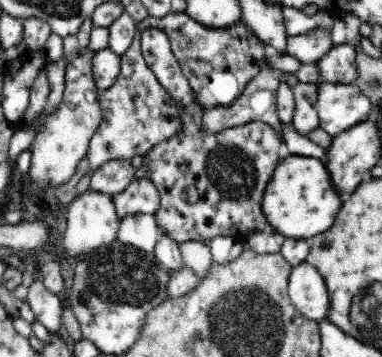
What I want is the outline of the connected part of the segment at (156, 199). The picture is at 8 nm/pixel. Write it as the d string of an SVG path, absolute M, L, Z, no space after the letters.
M149 178L135 179L128 186L115 196L114 202L120 218L131 213L155 215L159 211L161 195Z

